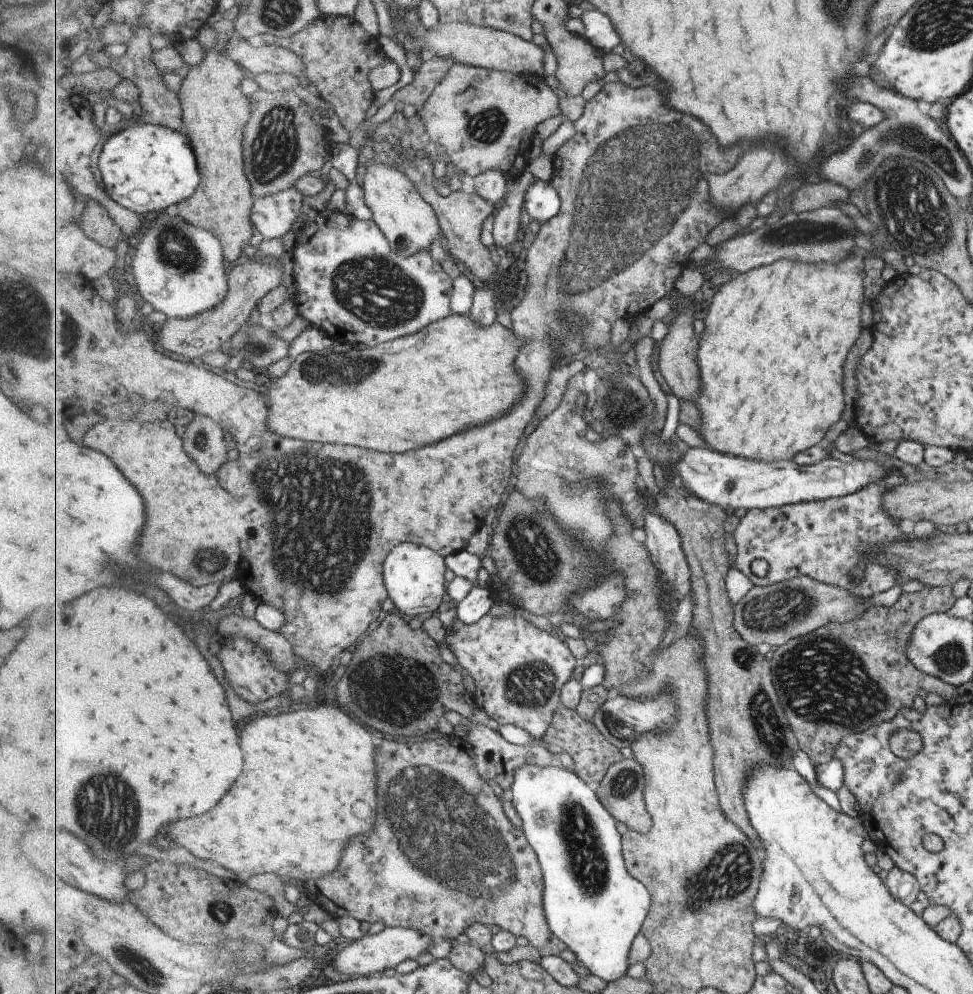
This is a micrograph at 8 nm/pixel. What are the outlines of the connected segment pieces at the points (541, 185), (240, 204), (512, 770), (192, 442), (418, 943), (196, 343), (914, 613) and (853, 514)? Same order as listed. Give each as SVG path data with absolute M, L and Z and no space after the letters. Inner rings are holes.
M535 178L535 182L526 192L526 212L530 219L534 219L542 225L553 220L560 213L562 198L553 186L552 180L545 182Z
M220 18L211 28L217 35L215 44L204 51L200 64L190 66L183 88L178 92L187 135L196 151L203 178L200 189L177 207L189 224L216 234L223 244L226 260L235 262L250 251L249 242L255 232L252 208L256 198L244 165L245 127L251 120L251 95L241 92L241 81L250 74L225 52L231 36L235 35L233 21Z
M483 725L471 726L467 742L473 749L477 770L480 770L481 776L486 780L493 780L501 790L508 795L511 793L511 787L515 782L515 774L523 764L537 764L541 768L558 765L559 758L547 750L547 745L542 742L535 742L529 746L519 746L513 744L499 732Z
M205 414L196 415L188 427L181 430L185 452L195 459L203 474L216 474L227 461L229 443L223 438L223 428Z
M384 927L379 933L368 934L361 940L355 940L347 948L339 950L337 955L333 956L334 962L332 964L341 974L364 977L367 974L375 974L375 972L381 973L389 968L394 969L405 960L415 960L419 954L427 953L429 945L435 944L436 941L431 936L423 934L421 930L415 930L415 928Z
M286 254L275 264L255 262L231 269L227 298L219 306L215 306L215 308L211 308L211 310L207 310L207 312L203 312L199 316L168 319L163 324L163 328L157 333L158 342L165 350L191 359L199 359L201 354L217 352L227 347L230 340L233 340L233 336L237 336L243 330L243 326L247 324L249 316L251 316L251 311L258 308L261 299L268 292L282 284L283 276L285 276L283 263L287 258L291 258L291 256Z
M951 585L935 588L922 586L916 593L901 594L889 607L867 608L851 622L825 624L807 636L793 638L781 648L773 649L770 662L773 662L773 670L777 670L777 676L774 677L777 694L781 694L781 706L789 714L789 722L793 722L793 732L799 741L800 750L809 756L816 767L823 766L832 757L841 738L891 720L897 710L912 706L921 690L939 696L952 695L949 684L917 670L907 660L905 644L917 621L928 614L946 613L955 601Z
M871 482L857 492L842 497L803 501L767 510L748 510L733 532L738 552L734 566L744 572L754 586L769 586L789 578L809 575L813 580L845 588L855 598L868 598L889 590L897 583L895 570L876 564L869 554L871 550L875 552L875 548L881 550L891 542L901 542L901 538L911 536L903 534L899 526L883 512L881 494L885 490L883 482ZM755 560L768 563L768 573L762 578L755 576L751 570ZM856 565L863 566L863 577L858 583L851 584L853 578L848 573Z

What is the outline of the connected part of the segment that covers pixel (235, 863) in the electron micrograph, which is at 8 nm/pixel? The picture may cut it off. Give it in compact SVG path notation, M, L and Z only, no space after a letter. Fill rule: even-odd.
M296 704L289 710L277 711L273 716L269 714L269 716L255 717L251 722L255 722L255 726L249 726L247 730L243 730L243 736L241 736L241 748L245 750L245 770L243 770L241 778L237 778L237 782L233 784L233 790L229 790L229 794L225 794L225 798L209 814L173 824L171 826L173 838L175 840L179 838L179 846L189 850L193 856L217 862L223 868L229 868L229 870L233 870L233 873L241 874L244 877L276 874L280 878L289 876L289 878L307 882L333 874L339 868L339 862L343 858L343 852L345 852L349 840L371 832L377 822L377 806L379 806L377 804L377 746L375 746L373 734L363 724L359 724L358 720L351 718L347 712L343 712L335 706L324 706L323 704L315 704L315 708L305 708L302 704Z

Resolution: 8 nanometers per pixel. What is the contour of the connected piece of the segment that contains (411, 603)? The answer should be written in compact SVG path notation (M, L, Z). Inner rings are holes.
M405 542L393 550L386 558L384 581L388 587L388 596L394 606L407 616L424 618L427 612L435 612L443 604L447 562L436 550L419 544Z

